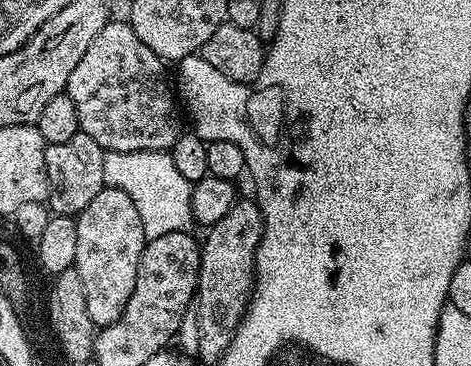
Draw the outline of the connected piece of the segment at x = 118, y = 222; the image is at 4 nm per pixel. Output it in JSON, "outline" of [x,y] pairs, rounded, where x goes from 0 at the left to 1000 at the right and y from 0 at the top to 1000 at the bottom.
{"outline":[[[221,508],[195,552],[159,596],[163,612],[163,699],[157,738],[172,754],[180,784],[180,831],[189,842],[189,874],[206,896],[238,891],[265,852],[274,809],[291,776],[291,732],[299,721],[299,689],[316,653],[299,612],[291,568],[265,525],[238,508]]]}

